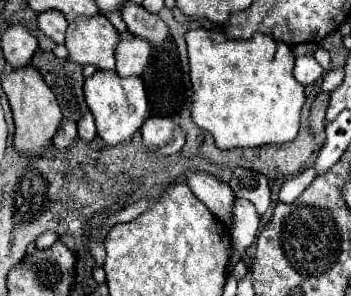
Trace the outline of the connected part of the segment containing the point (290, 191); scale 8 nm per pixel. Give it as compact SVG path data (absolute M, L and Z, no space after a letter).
M308 166L308 168L302 170L298 176L288 178L288 180L282 184L282 188L280 188L280 202L286 202L286 204L294 202L294 200L304 192L304 188L314 180L314 176L316 176L316 168L314 168L314 166Z

